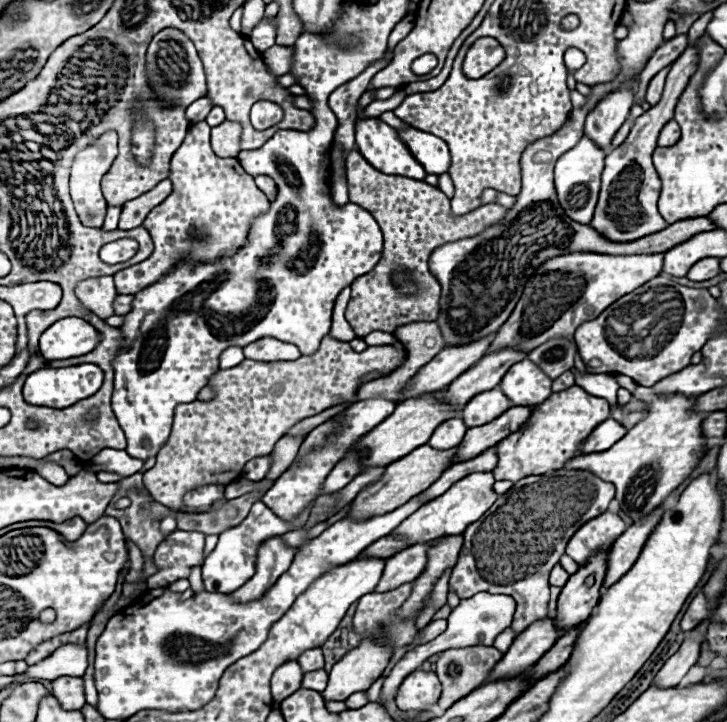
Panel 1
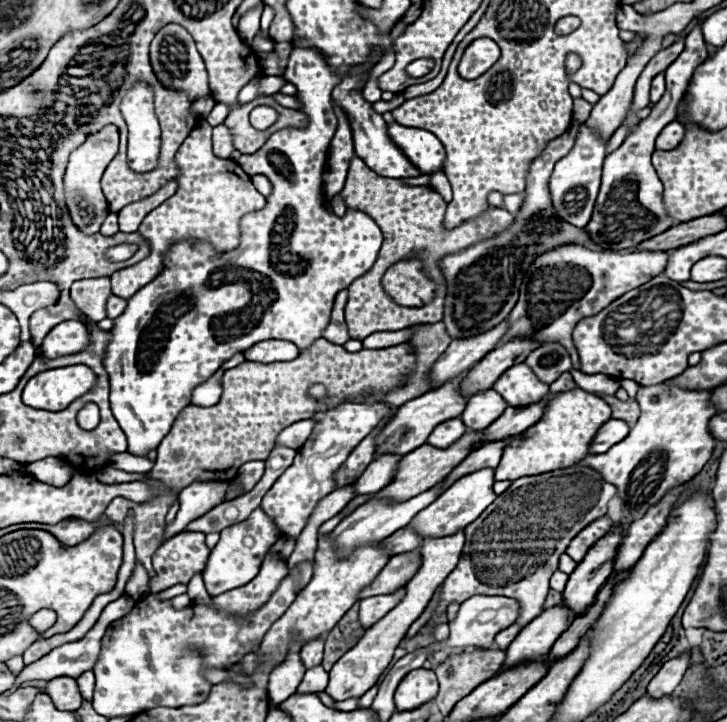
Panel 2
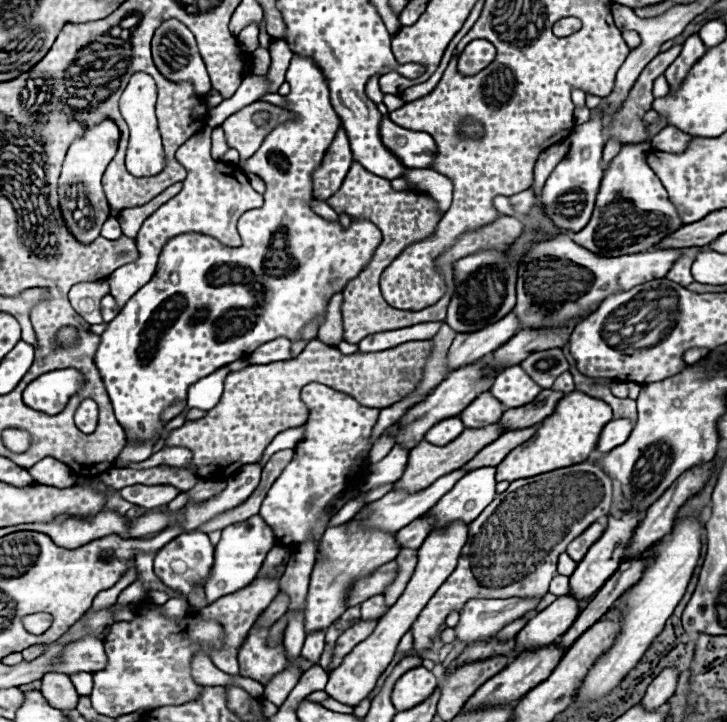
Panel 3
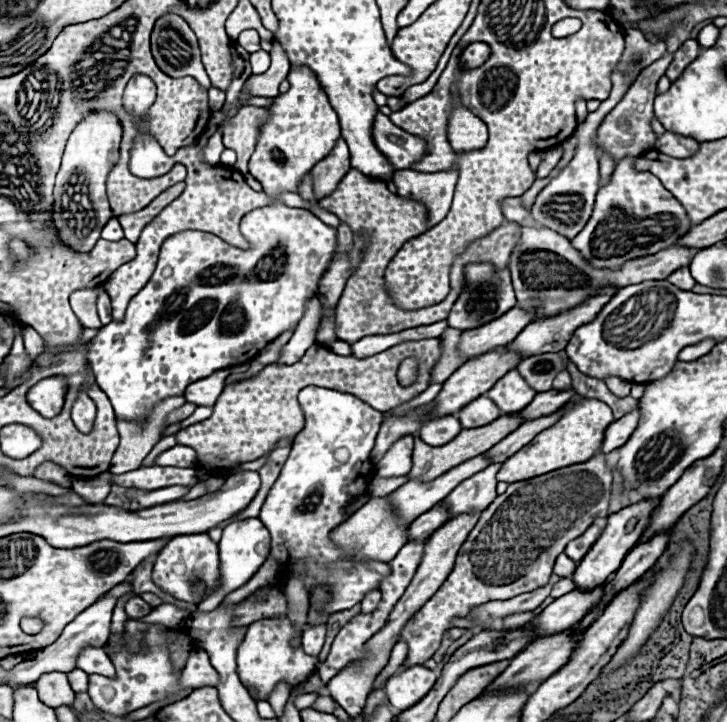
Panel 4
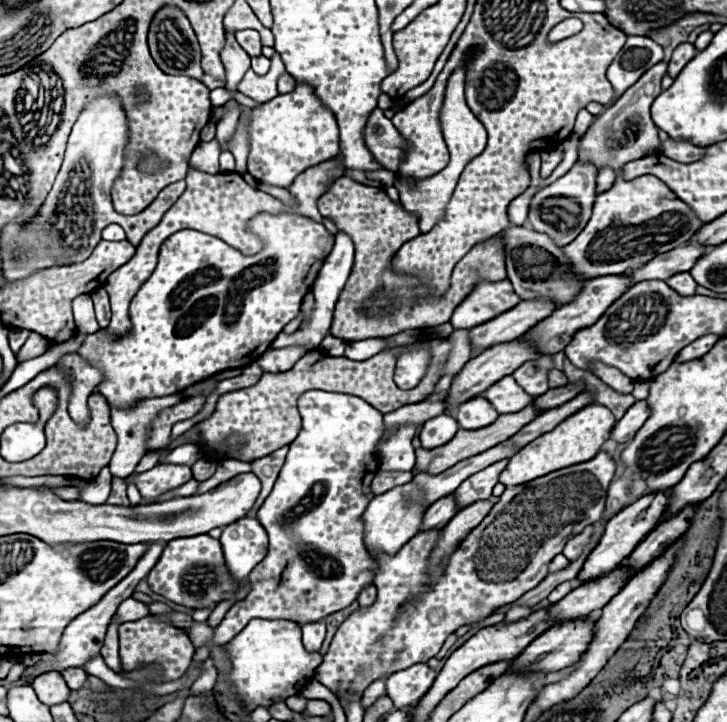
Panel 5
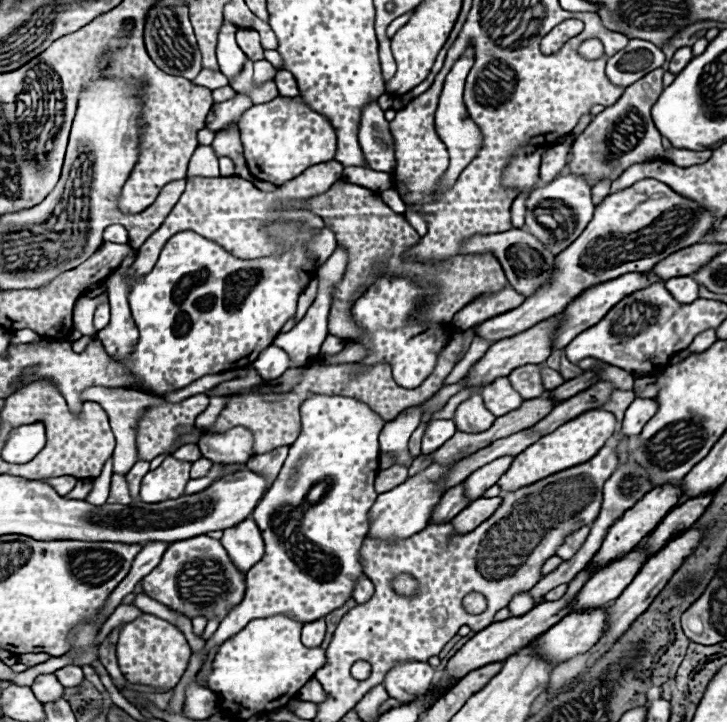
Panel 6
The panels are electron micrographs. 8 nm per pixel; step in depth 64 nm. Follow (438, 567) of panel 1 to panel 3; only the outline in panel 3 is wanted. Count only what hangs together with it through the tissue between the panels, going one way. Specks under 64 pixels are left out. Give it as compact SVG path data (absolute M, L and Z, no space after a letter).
M454 522L444 532L432 532L424 540L424 544L418 548L416 570L414 570L414 574L412 574L412 578L410 578L404 594L378 620L374 632L366 640L362 640L362 644L356 644L354 650L342 660L342 664L338 668L334 668L334 672L330 672L330 678L328 678L328 684L326 684L326 692L334 700L338 700L342 704L356 706L362 698L366 698L372 692L372 688L376 686L376 680L386 670L386 666L392 662L400 638L410 630L412 622L418 618L418 614L428 604L428 600L434 596L434 592L454 572L456 562L458 562L458 556L460 556L460 550L466 544L466 538L468 538L468 524Z

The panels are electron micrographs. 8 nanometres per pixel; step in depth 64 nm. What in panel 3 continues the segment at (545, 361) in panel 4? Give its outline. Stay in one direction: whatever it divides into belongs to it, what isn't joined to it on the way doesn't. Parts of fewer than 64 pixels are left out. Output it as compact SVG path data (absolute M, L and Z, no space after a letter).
M550 348L550 350L542 350L542 352L534 352L530 354L526 360L522 360L520 364L532 378L536 384L540 384L544 390L552 388L554 380L566 372L570 368L562 348Z

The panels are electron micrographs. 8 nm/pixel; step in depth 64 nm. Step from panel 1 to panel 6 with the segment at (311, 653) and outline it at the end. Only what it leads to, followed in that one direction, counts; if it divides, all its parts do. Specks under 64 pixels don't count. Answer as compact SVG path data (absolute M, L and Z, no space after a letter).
M324 620L304 624L304 628L302 628L302 644L306 644L308 648L318 648L322 644L322 640L324 640L324 632L326 632Z

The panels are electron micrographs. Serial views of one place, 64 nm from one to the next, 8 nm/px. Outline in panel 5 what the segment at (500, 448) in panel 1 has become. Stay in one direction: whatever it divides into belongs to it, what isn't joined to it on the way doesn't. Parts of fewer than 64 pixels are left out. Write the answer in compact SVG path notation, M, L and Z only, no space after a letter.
M594 402L594 404L580 408L578 412L568 416L564 422L560 422L554 430L532 440L528 446L524 446L520 452L516 452L510 458L510 464L500 472L500 482L504 486L516 486L516 484L524 484L528 480L546 476L554 470L590 460L594 454L600 452L602 444L610 438L610 430L614 428L614 424L616 424L616 420L614 420L612 412L602 404Z

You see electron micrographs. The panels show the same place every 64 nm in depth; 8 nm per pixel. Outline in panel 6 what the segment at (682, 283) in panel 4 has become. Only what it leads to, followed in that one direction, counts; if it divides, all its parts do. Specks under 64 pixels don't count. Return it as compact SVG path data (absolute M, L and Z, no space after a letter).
M690 276L670 278L670 280L666 280L666 288L670 290L670 294L676 300L680 300L684 304L688 304L688 302L698 298L698 282L694 278L690 278Z

